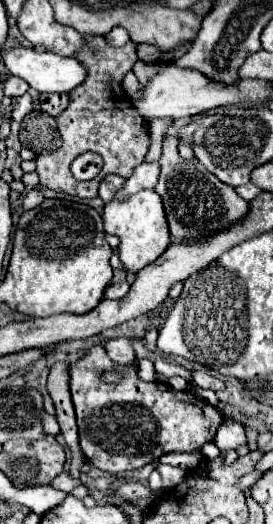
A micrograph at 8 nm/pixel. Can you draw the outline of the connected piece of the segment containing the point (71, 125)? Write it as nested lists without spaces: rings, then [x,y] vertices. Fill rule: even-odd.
[[[85,34],[83,38],[85,46],[81,46],[81,54],[75,54],[75,58],[85,66],[85,70],[89,70],[89,78],[85,78],[85,82],[77,86],[77,90],[69,92],[69,106],[55,118],[61,130],[63,146],[51,154],[37,156],[35,162],[41,186],[79,198],[95,198],[97,188],[107,174],[119,174],[125,179],[132,175],[134,168],[142,162],[144,152],[149,150],[151,138],[149,124],[137,114],[137,110],[133,110],[131,98],[121,88],[123,76],[137,62],[137,46],[133,42],[127,42],[121,48],[113,48],[111,44],[107,44],[105,36]],[[89,150],[101,154],[105,164],[97,178],[89,182],[79,182],[73,178],[69,166],[73,158]]]

